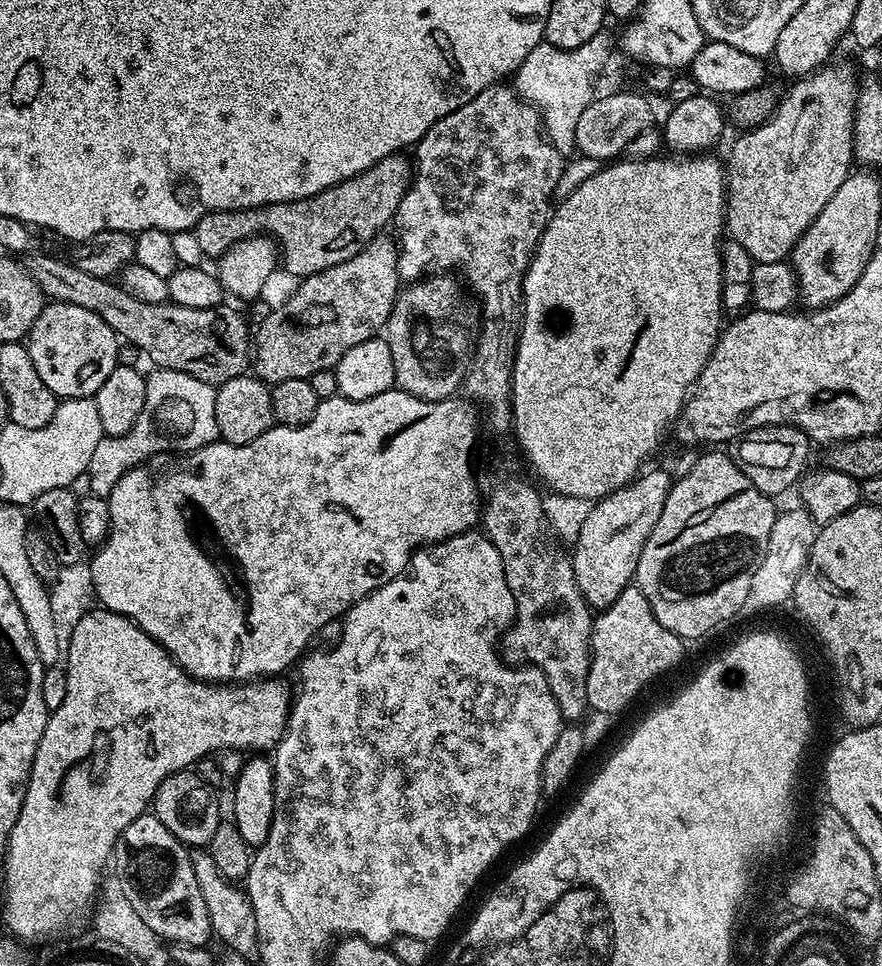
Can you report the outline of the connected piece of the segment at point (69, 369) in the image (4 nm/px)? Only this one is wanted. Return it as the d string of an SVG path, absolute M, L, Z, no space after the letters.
M45 303L34 326L28 331L26 347L38 378L46 382L49 390L58 398L95 397L97 390L110 378L116 368L116 344L118 337L94 310L86 310L77 304Z

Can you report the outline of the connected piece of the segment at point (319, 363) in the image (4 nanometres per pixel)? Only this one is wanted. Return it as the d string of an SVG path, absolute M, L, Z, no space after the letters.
M388 234L375 236L361 252L330 270L303 277L292 297L276 308L254 332L254 372L265 384L308 380L318 370L335 369L336 363L358 342L385 331L402 287L398 270L398 244Z

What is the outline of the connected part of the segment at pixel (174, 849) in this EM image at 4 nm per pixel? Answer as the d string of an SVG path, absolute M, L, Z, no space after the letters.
M145 814L134 818L130 826L121 834L116 843L114 858L124 863L124 890L123 893L130 906L142 922L158 936L161 941L172 946L185 948L202 948L213 939L210 926L210 914L206 910L206 901L202 898L202 890L198 890L198 878L194 878L192 852L154 814Z

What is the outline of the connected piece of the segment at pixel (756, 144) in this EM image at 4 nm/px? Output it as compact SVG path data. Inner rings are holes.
M833 63L831 66L821 67L819 70L795 81L796 84L788 93L783 93L775 112L769 116L768 121L759 124L757 128L750 128L739 133L740 137L732 144L732 153L726 159L726 232L731 239L738 242L738 246L746 249L746 254L756 264L778 264L787 261L792 255L792 248L802 238L802 234L822 214L822 206L838 194L838 186L846 182L846 178L853 171L854 157L852 154L852 119L856 113L856 93L858 91L858 76L846 64Z

